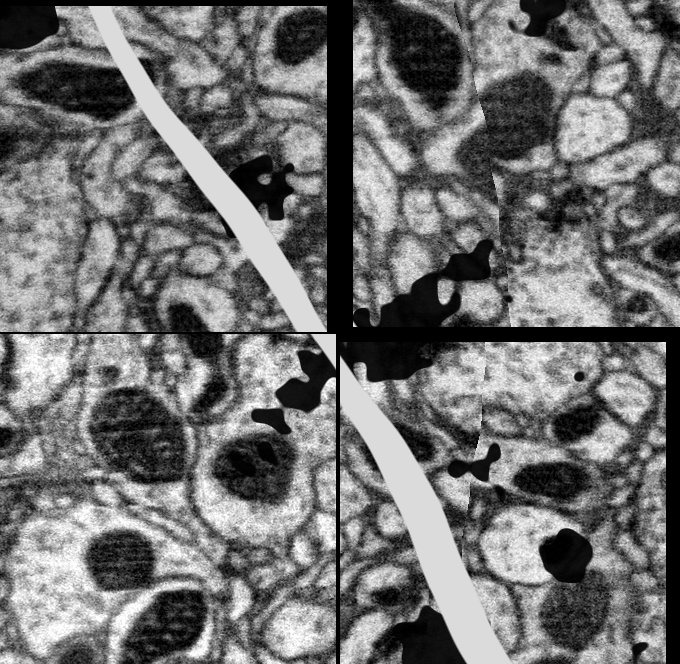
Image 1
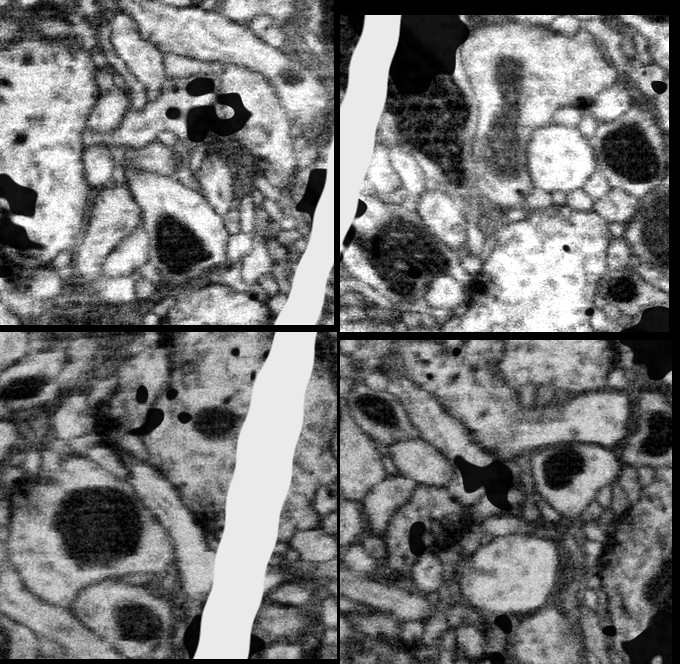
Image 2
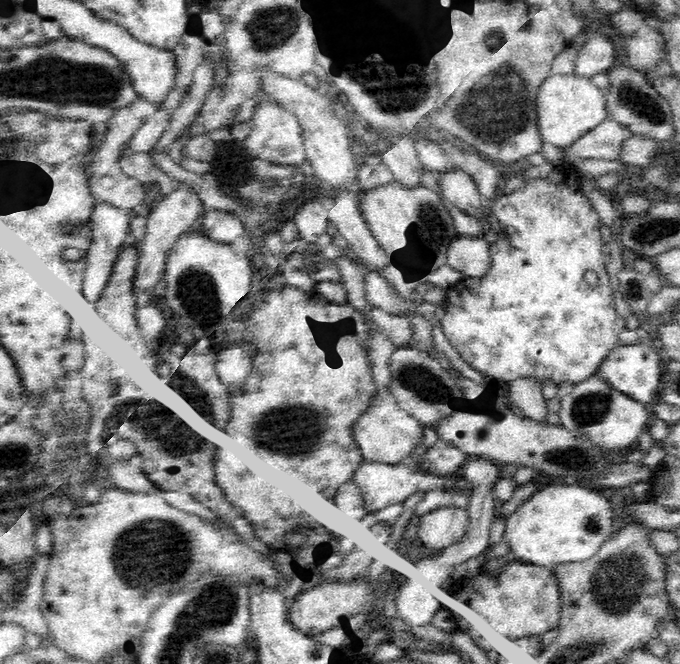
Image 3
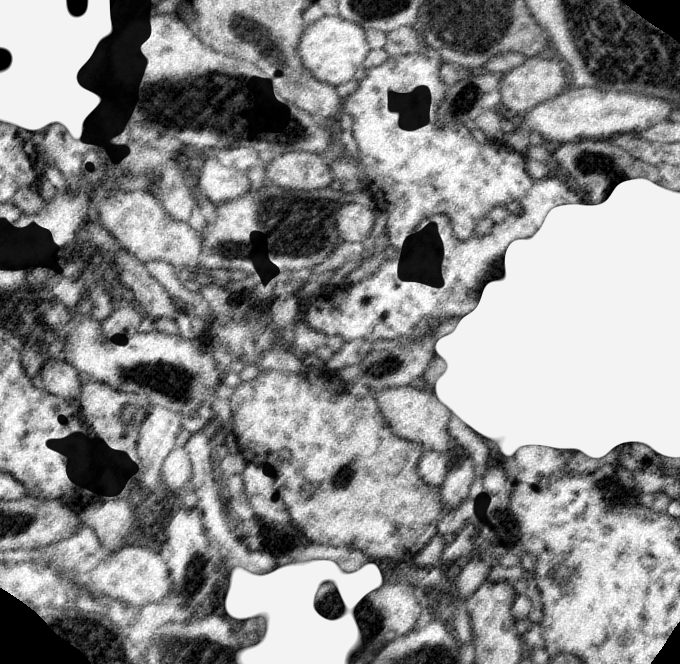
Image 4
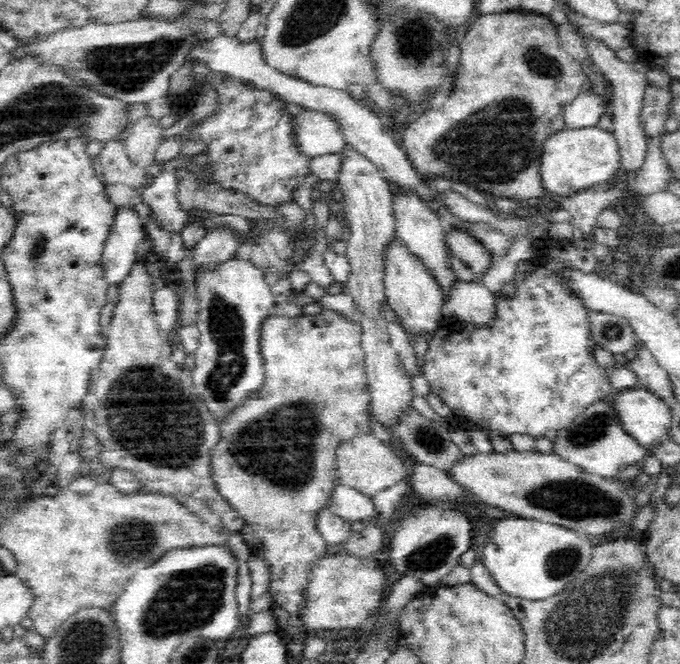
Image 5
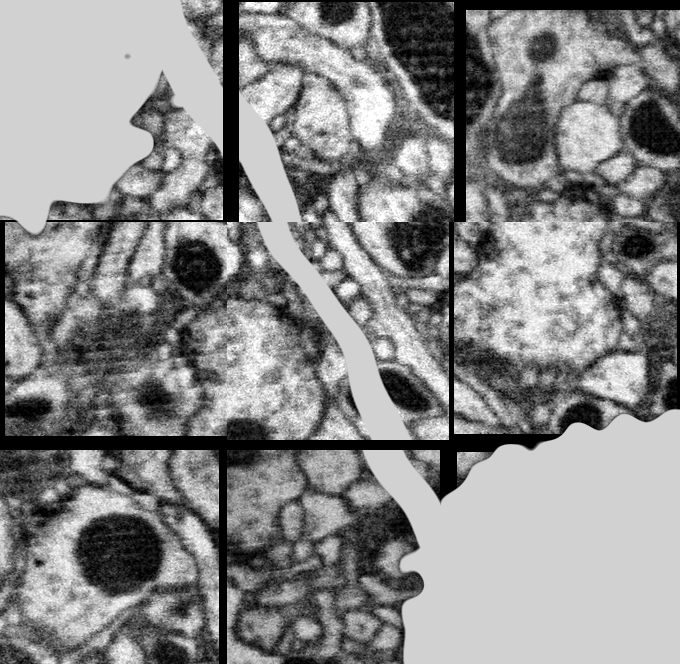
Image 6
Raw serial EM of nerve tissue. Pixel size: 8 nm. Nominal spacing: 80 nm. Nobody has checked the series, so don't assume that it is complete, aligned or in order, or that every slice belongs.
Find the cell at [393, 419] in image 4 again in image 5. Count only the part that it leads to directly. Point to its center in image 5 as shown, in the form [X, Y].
[365, 464]

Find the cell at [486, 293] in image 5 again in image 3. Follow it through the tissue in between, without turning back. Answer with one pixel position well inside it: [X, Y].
[469, 257]

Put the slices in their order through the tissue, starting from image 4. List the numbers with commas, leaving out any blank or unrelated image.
4, 2, 6, 3, 1, 5

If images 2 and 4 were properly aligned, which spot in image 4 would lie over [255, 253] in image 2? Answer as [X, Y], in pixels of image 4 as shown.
[245, 333]

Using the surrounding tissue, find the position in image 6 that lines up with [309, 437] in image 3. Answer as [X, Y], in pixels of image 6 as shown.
[263, 461]

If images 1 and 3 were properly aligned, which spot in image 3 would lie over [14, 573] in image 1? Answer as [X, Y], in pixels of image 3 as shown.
[45, 579]

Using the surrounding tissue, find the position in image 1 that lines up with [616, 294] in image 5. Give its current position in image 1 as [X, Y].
[633, 270]

